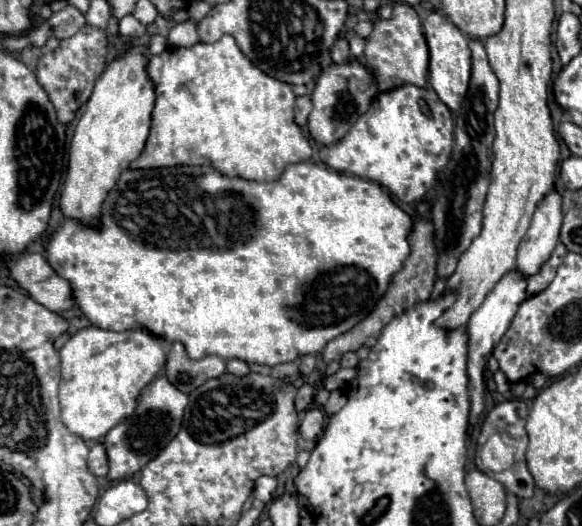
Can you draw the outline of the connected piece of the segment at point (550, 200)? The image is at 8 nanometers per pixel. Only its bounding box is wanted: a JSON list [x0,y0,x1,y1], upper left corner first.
[516,189,564,275]

